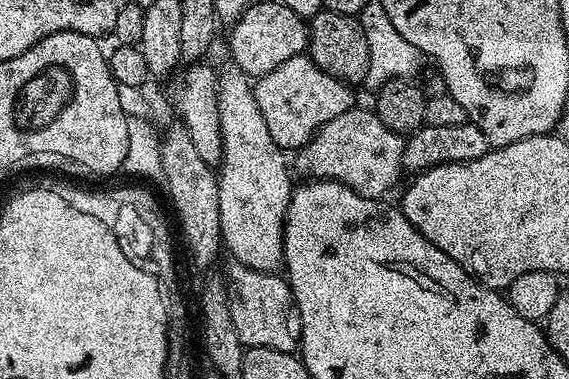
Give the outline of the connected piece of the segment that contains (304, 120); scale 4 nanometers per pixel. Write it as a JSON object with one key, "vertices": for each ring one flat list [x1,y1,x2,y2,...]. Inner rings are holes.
{"vertices":[[305,54,291,56,291,60,283,60,279,68,267,72,262,78,256,79,253,96,255,104,259,104,259,112,263,112,263,120,267,120,267,132,286,152,296,152,305,146,323,124,335,120,335,116,343,116,343,112,354,109,353,94,348,85,333,78,327,72,323,72,313,63,312,58]]}

